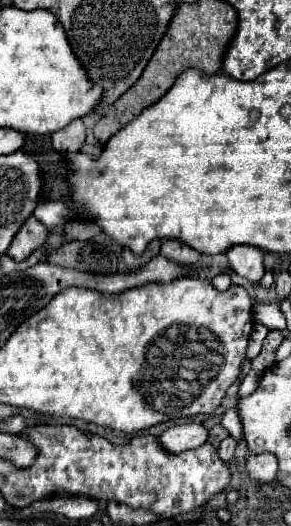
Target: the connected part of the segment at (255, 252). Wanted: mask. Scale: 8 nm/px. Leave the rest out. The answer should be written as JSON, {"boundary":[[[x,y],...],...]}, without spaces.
{"boundary":[[[236,245],[226,251],[230,269],[238,273],[240,277],[248,279],[250,283],[258,283],[264,275],[264,265],[262,265],[262,251],[250,245]]]}

